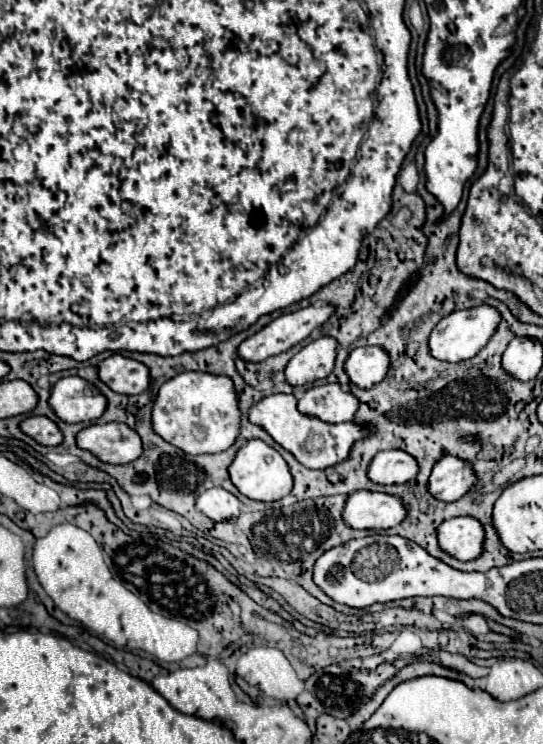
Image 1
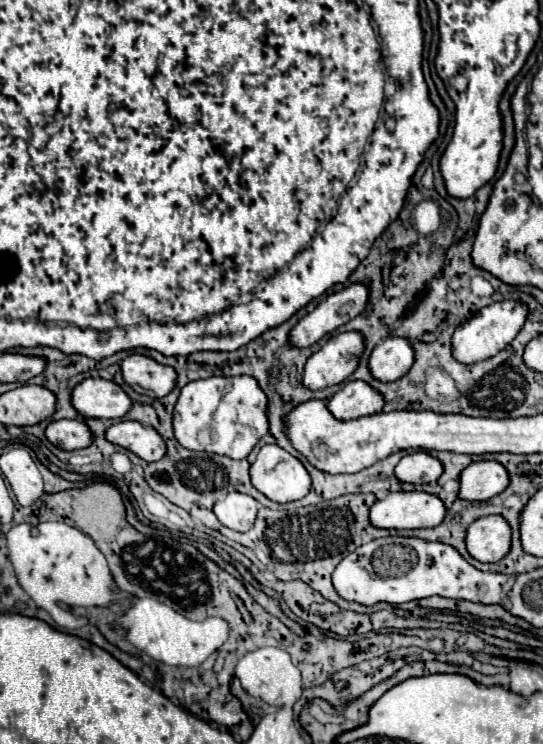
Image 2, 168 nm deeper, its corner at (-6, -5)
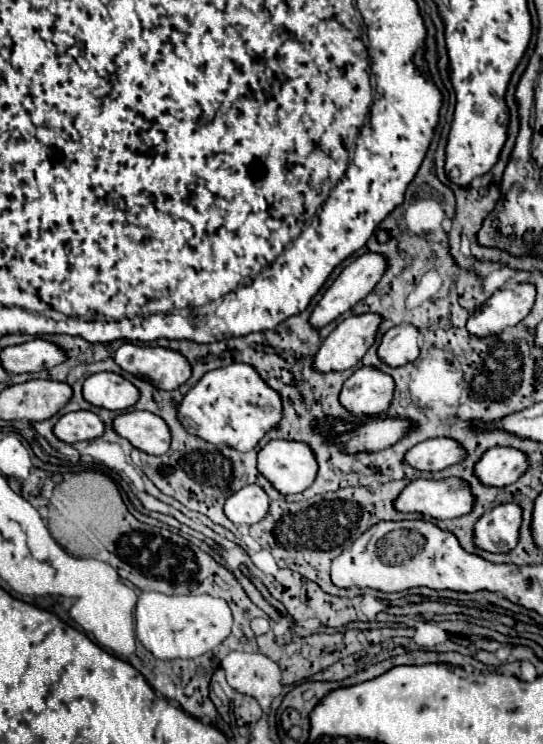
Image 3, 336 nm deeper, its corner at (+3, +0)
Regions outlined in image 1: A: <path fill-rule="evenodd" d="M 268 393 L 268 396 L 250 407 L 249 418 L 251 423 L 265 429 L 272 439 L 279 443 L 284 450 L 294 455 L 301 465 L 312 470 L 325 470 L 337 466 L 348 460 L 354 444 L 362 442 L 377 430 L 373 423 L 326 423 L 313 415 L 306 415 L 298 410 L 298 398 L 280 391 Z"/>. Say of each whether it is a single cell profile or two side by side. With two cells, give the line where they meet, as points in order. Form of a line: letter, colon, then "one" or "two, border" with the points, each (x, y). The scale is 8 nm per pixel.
A: one

